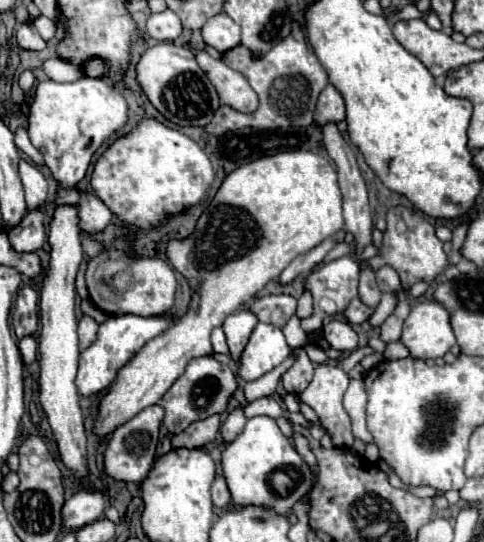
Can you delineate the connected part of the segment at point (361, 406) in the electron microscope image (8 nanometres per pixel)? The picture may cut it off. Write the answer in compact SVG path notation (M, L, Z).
M351 380L349 388L343 396L343 408L347 410L353 426L353 436L361 438L365 444L373 442L367 426L365 426L365 404L367 404L367 392L361 380Z

